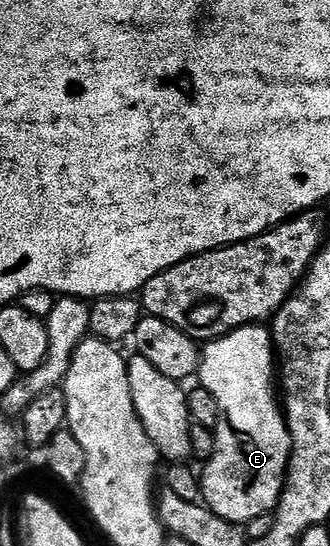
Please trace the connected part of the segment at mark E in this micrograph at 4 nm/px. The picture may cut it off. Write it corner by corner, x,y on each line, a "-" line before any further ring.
246,326
236,328
218,340
208,341
201,353
199,384
215,394
223,417
215,429
217,441
213,456
204,461
205,473
202,471
199,476
201,495
204,503
212,512
219,514
219,518
227,518
232,524
244,526
276,509
281,501
281,491
285,488
289,456
293,452
289,423
285,420
279,392
275,387
275,349
270,329
265,326

